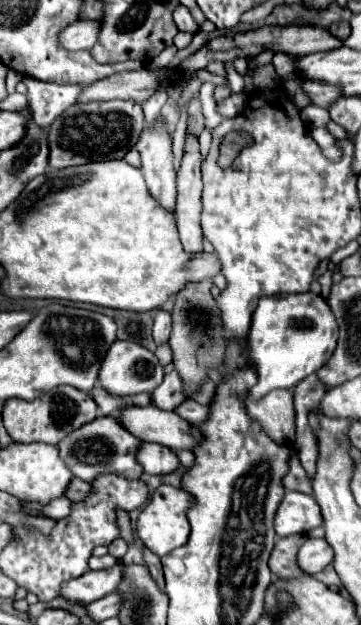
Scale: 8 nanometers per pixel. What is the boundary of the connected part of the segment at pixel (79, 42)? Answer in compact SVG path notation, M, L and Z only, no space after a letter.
M77 20L59 34L59 42L67 50L91 50L97 42L101 20Z

